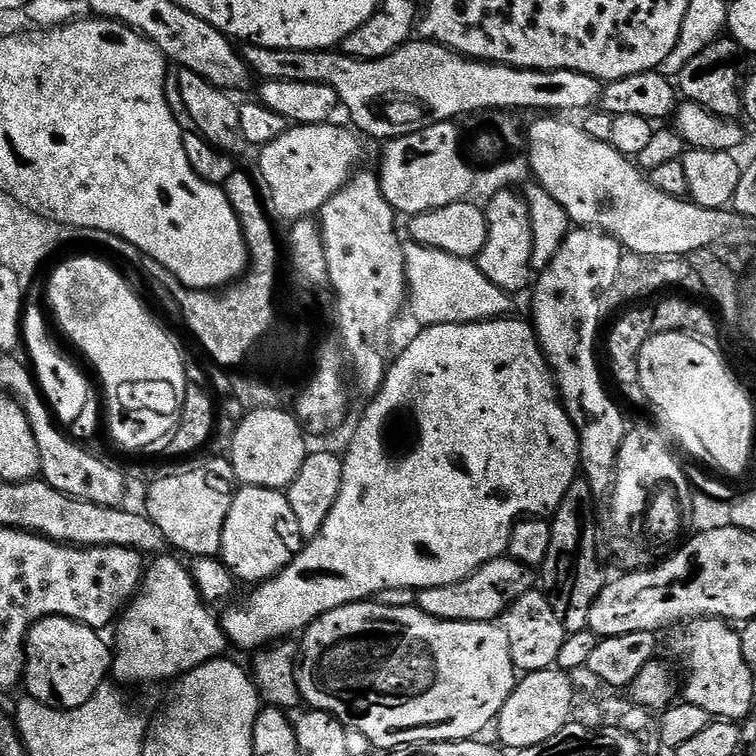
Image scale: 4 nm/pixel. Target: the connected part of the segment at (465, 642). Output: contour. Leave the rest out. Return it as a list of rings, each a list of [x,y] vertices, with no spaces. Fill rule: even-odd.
[[[379,602],[347,604],[322,614],[313,624],[309,624],[302,633],[302,647],[298,657],[296,677],[303,703],[308,704],[309,709],[329,712],[331,716],[342,721],[345,728],[353,728],[366,734],[366,738],[370,738],[373,749],[376,750],[402,748],[405,744],[437,744],[451,740],[475,740],[481,735],[479,732],[486,731],[491,724],[493,727],[502,706],[510,698],[510,694],[516,689],[518,683],[518,673],[510,658],[510,642],[499,623],[439,620],[426,614],[418,606],[399,608],[398,606],[386,606]]]

